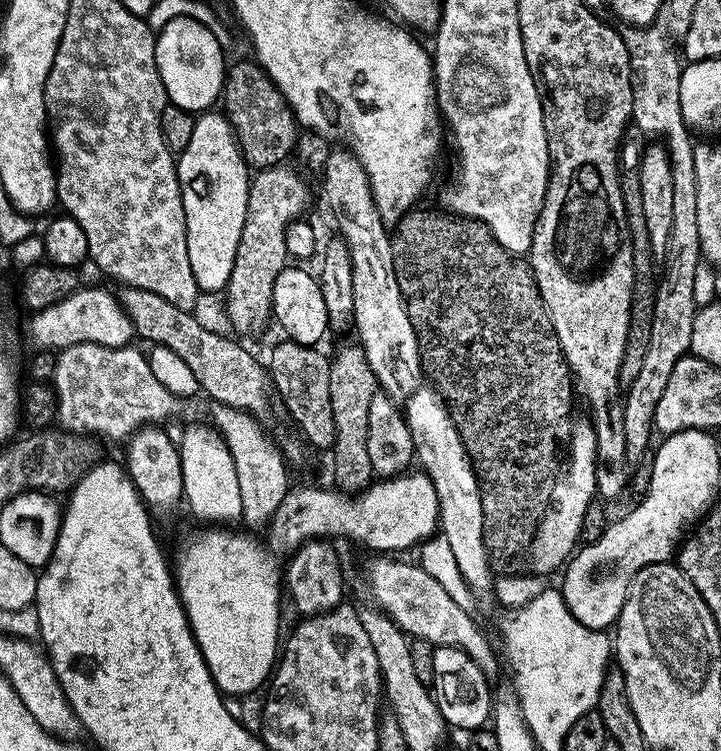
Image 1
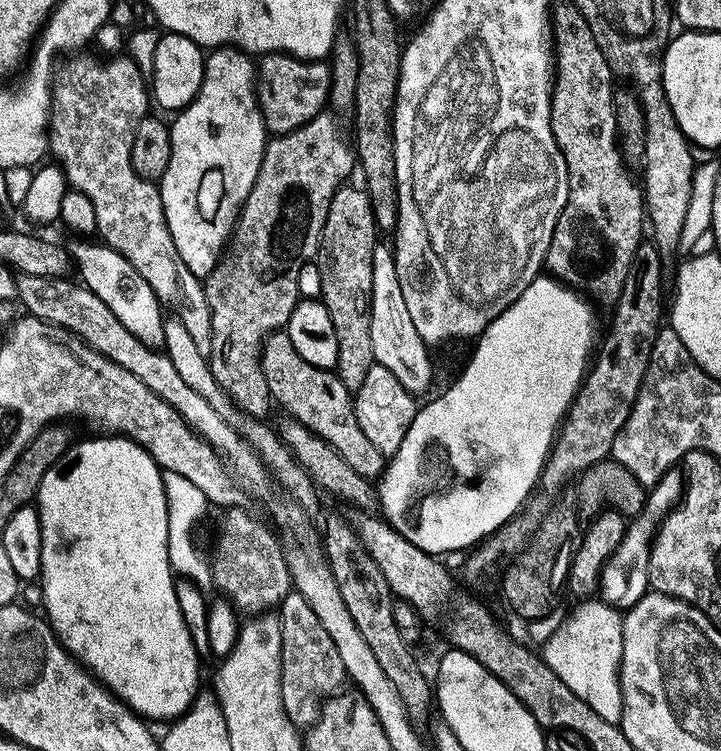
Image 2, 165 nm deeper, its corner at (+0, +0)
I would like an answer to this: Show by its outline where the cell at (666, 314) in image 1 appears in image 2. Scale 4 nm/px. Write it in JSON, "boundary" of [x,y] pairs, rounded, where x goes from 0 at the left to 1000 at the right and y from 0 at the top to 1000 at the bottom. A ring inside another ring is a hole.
{"boundary":[[[907,120],[892,134],[897,157],[897,210],[893,222],[896,282],[903,308],[906,304],[908,312],[904,316],[906,324],[914,333],[922,356],[929,357],[933,350],[933,354],[939,350],[938,341],[945,334],[946,306],[956,289],[957,269],[961,266],[961,237],[968,216],[963,213],[958,190],[939,168],[924,125]]]}

